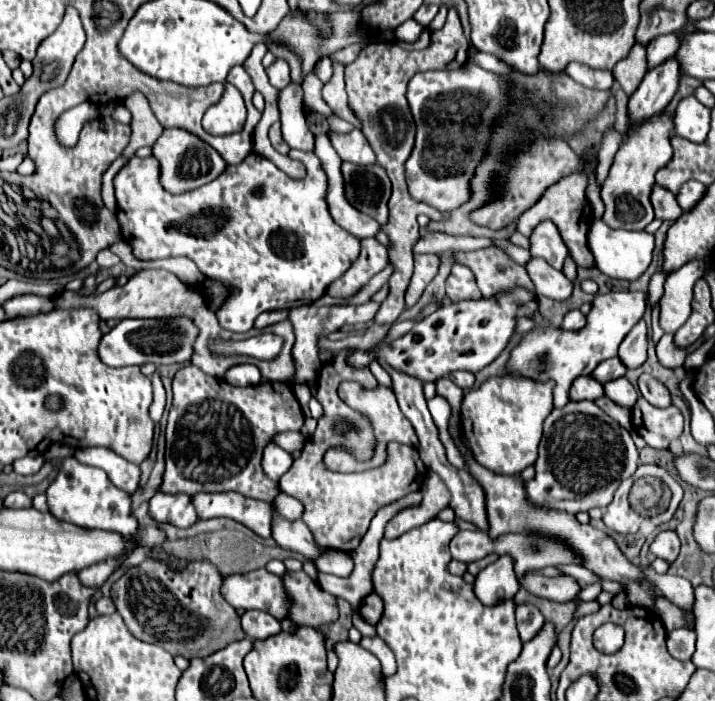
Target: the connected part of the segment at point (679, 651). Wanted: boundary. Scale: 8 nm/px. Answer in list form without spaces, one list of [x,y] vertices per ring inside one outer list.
[[[680,628],[668,634],[668,652],[676,660],[690,660],[694,650],[696,650],[696,632]]]

